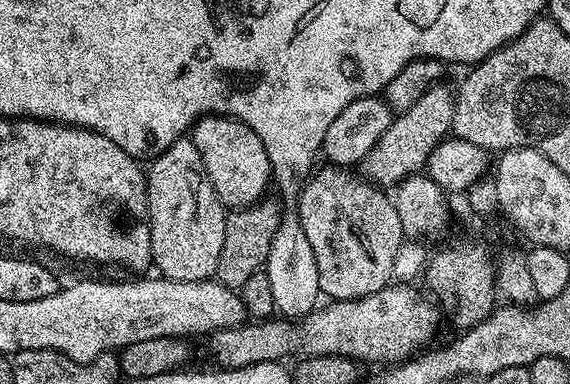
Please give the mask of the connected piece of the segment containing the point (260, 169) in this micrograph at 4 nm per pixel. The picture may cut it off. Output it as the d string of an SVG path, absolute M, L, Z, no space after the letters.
M201 117L190 130L190 140L202 155L206 175L218 199L229 210L248 209L267 194L264 192L272 181L270 159L266 147L262 147L262 139L258 139L246 123L234 117Z

